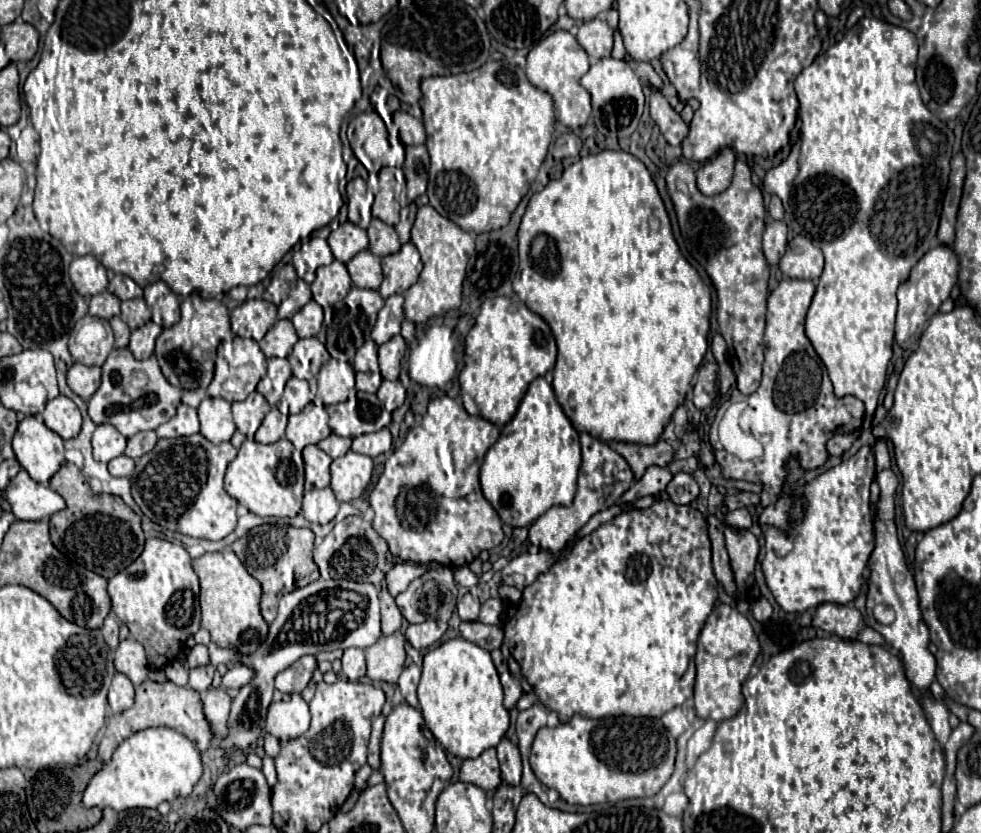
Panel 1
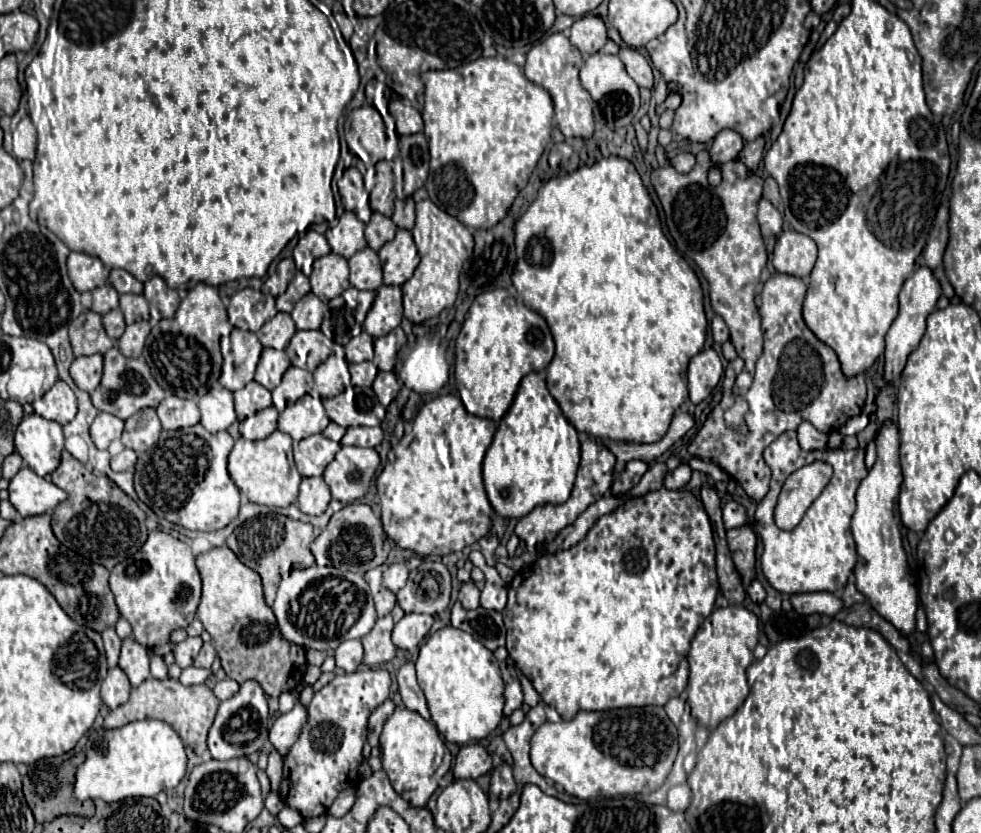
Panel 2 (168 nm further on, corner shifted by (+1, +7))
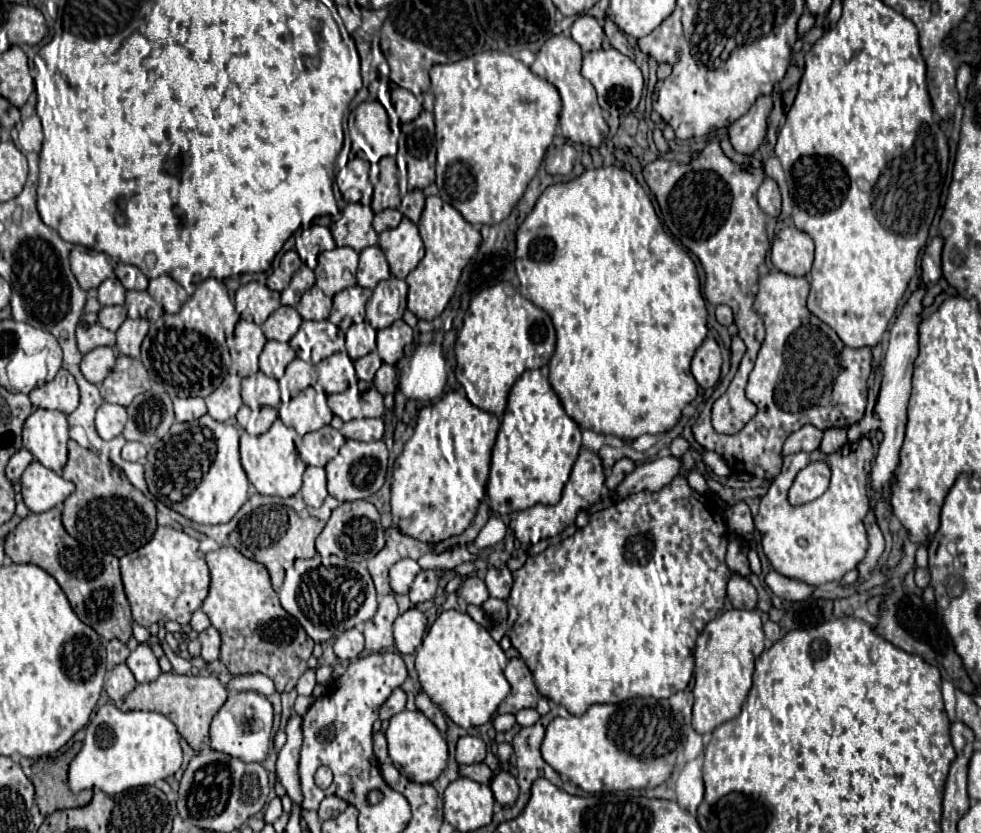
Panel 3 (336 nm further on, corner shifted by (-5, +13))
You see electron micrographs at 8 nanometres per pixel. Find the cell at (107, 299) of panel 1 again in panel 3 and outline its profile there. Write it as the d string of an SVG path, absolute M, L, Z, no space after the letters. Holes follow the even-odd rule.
M116 277L106 279L98 287L98 301L100 301L100 305L122 305L124 303L124 295L126 295L126 289L122 287L122 283Z

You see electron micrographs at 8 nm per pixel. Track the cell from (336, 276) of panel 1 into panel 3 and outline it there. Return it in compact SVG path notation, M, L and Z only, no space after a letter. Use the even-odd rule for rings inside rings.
M336 247L334 251L322 251L318 255L316 285L328 295L336 295L338 291L356 285L356 269L358 269L358 253L350 247Z

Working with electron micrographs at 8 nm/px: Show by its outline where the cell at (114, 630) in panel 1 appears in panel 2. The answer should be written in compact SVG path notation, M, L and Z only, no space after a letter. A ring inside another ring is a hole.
M106 629L106 631L102 633L102 639L104 639L106 657L108 657L108 667L116 667L116 665L118 665L118 653L120 653L122 639L116 635L114 629Z

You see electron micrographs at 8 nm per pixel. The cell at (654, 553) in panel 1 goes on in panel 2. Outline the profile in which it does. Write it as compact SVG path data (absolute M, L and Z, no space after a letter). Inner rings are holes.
M658 489L650 491L642 497L628 499L624 505L620 505L614 513L608 513L600 517L594 527L588 531L588 535L578 541L578 545L558 551L558 553L548 553L542 555L536 563L532 563L524 577L520 587L516 589L516 603L506 607L504 613L504 623L508 629L506 637L506 649L508 655L516 661L516 665L522 669L522 673L530 679L538 695L546 705L554 705L554 709L560 713L564 721L574 719L578 711L606 711L614 707L646 707L646 705L666 705L668 699L676 697L676 691L668 685L672 673L678 669L680 659L686 657L690 649L690 641L694 633L698 631L700 623L712 613L714 601L718 595L718 579L716 579L716 547L714 547L714 537L710 519L704 511L704 505L700 499L696 499L690 491L678 489L678 491L668 491L668 489Z

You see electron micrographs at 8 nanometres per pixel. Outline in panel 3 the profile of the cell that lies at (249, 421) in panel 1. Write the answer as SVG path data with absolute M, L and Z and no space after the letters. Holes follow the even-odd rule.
M256 373L248 379L242 381L242 401L250 409L256 407L278 407L280 405L280 391L278 391L278 381L272 377L266 377L264 373Z

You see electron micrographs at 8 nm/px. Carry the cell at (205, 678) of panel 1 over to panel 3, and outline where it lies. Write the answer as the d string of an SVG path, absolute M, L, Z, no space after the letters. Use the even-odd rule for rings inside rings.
M208 627L206 631L202 631L202 633L198 635L198 639L200 639L200 643L202 643L202 657L204 657L208 663L216 661L216 659L220 657L220 645L222 645L218 631L216 631L214 627Z

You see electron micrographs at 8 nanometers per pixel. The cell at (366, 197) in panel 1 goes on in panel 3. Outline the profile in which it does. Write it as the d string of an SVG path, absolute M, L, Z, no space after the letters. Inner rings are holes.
M359 157L350 160L335 178L335 182L347 202L370 205L373 186L369 180L369 163ZM363 193L363 198L362 198Z

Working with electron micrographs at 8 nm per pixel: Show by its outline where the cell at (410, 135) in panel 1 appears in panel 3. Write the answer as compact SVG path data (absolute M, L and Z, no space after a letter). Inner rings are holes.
M414 97L414 99L408 99L408 103L400 103L398 107L394 107L396 109L396 113L398 113L398 119L400 119L400 123L410 123L410 121L414 121L420 113L422 113L422 103Z

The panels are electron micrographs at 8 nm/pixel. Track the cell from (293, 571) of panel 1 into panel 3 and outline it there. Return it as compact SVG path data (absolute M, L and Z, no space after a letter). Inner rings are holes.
M264 505L258 507L256 511L252 511L250 515L242 517L238 527L234 529L234 533L230 535L230 543L246 557L262 563L272 579L272 587L278 591L282 585L282 563L286 561L286 553L290 551L290 557L298 559L310 559L316 555L314 549L314 541L318 537L318 533L322 531L322 523L316 517L302 517L298 515L294 509L284 507L284 505Z

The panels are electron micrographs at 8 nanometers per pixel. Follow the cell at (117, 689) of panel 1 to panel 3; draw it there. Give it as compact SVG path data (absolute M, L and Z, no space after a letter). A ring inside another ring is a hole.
M122 663L122 665L116 665L108 675L106 675L106 681L104 681L104 689L106 693L110 695L110 699L120 705L124 701L124 697L136 687L136 679L132 679L132 673L128 671L128 667Z

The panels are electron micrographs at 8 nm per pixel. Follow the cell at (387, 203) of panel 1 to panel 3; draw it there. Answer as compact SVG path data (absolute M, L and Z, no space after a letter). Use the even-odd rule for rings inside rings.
M404 135L398 142L398 158L387 156L380 160L380 181L374 187L374 197L372 197L372 211L380 213L388 207L398 209L400 207L401 188L407 188L407 161L406 161L406 143Z

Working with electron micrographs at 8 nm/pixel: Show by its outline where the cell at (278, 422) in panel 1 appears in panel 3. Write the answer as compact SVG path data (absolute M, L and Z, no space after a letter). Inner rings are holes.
M242 407L236 415L238 423L250 433L250 435L262 435L272 427L272 423L278 419L278 411L274 407L262 407L258 411L252 411L248 407Z

